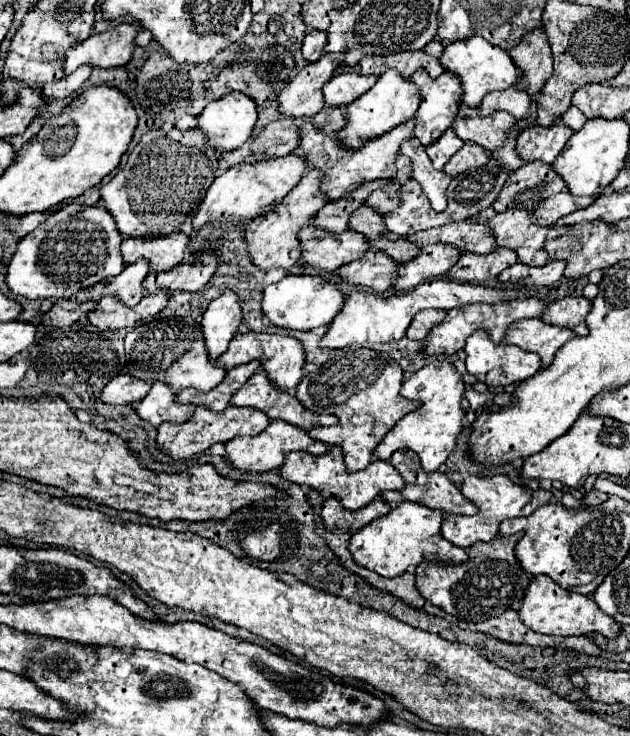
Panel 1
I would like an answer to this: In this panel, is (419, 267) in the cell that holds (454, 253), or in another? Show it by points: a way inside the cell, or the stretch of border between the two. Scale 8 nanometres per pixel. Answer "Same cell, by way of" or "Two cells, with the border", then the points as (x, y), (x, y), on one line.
Same cell, by way of (440, 265)

